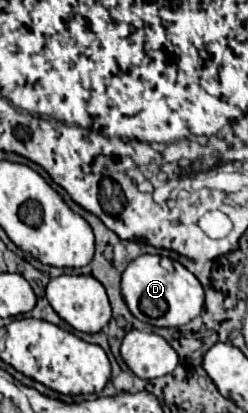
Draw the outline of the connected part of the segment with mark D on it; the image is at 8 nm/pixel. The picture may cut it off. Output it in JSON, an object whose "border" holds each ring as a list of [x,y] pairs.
{"border":[[[145,254],[135,258],[123,272],[121,292],[135,318],[159,328],[183,326],[203,310],[203,286],[199,280],[179,262],[173,262],[173,268],[167,270],[161,264],[159,254]]]}

